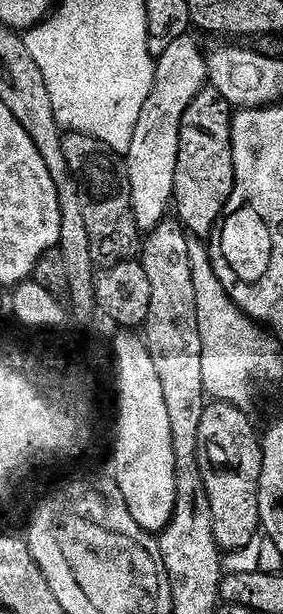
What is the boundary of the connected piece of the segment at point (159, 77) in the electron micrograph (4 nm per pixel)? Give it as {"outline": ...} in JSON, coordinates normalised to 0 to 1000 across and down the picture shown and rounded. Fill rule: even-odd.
{"outline":[[[654,57],[590,68],[551,93],[544,142],[502,173],[502,187],[473,207],[473,226],[459,226],[459,246],[435,264],[452,283],[459,331],[481,366],[502,376],[551,373],[580,360],[611,332],[615,285],[629,272],[629,233],[636,231],[636,202],[657,174],[735,138],[735,94],[724,81],[707,81],[678,57]]]}

